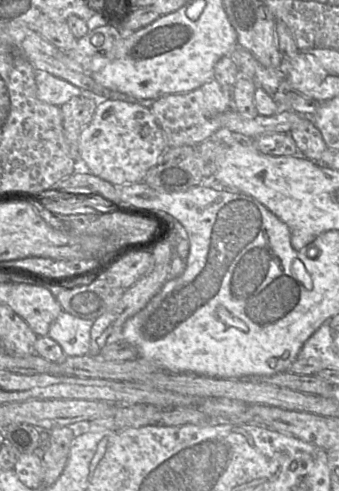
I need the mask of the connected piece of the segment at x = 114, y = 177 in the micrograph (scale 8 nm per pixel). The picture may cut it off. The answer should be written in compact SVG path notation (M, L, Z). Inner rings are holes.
M103 98L98 101L92 120L80 134L79 165L81 170L87 170L92 175L119 187L143 182L147 172L157 164L165 150L164 133L151 114L148 103Z

